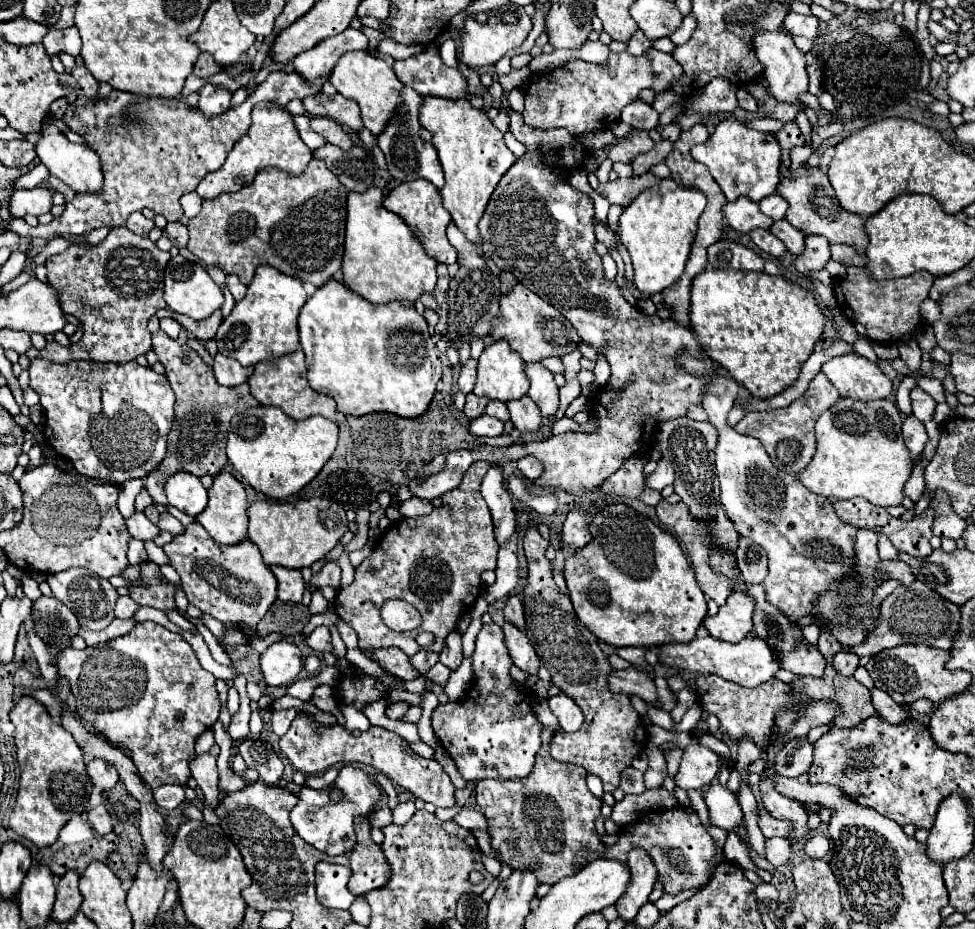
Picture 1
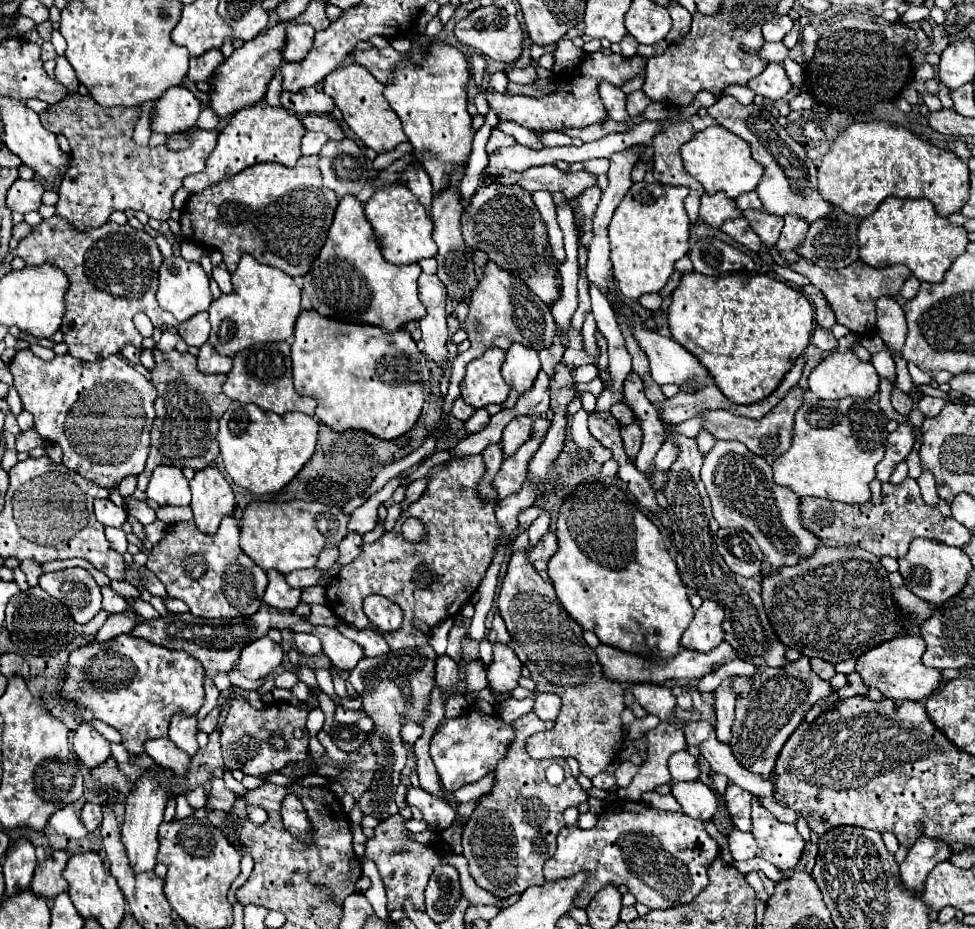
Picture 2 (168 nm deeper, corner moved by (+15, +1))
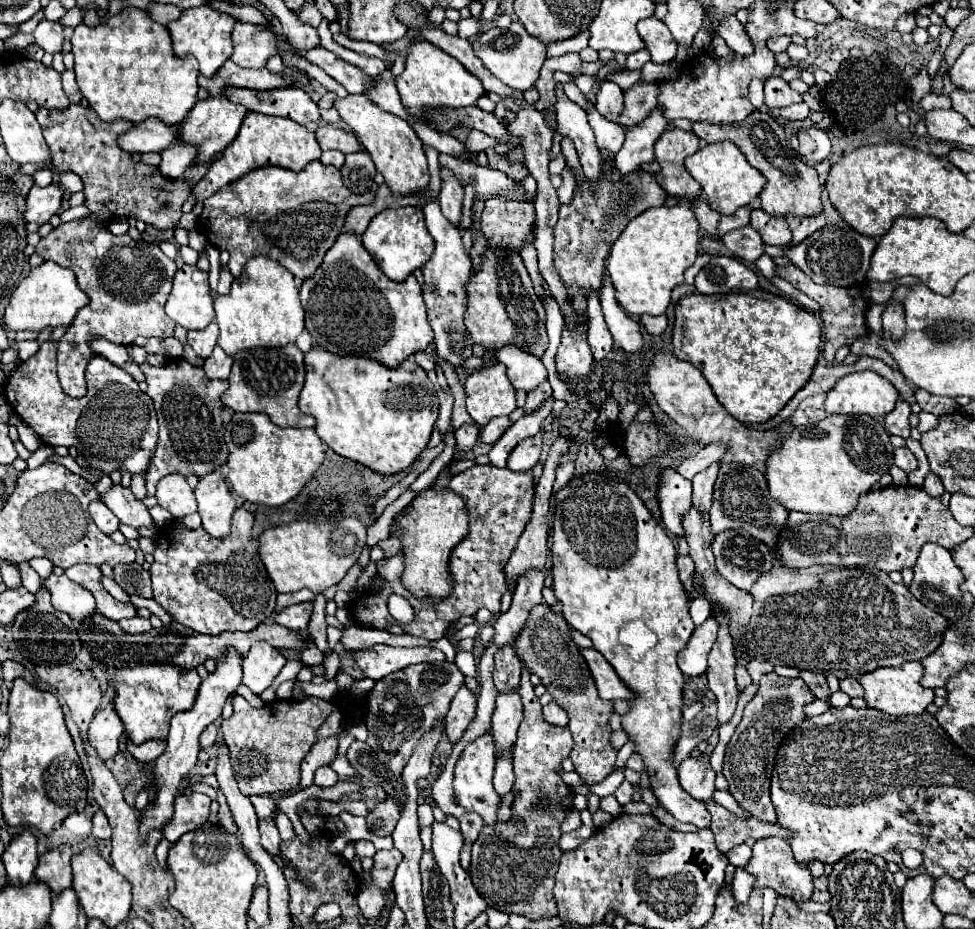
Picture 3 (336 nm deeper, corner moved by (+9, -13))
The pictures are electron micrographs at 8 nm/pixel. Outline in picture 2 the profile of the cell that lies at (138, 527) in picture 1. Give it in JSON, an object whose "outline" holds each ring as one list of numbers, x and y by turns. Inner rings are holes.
{"outline":[[97,499,95,501,95,515,105,527,123,527,127,521,127,513,123,507,117,507,109,499]]}

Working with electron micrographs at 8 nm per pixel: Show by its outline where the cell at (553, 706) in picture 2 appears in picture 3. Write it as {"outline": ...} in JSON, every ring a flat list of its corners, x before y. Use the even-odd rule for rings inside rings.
{"outline":[[551,701,549,705,543,707,543,717,545,717,547,723,551,723,551,725,559,725,559,727,565,727,565,725,569,723,567,713,565,713,555,701]]}

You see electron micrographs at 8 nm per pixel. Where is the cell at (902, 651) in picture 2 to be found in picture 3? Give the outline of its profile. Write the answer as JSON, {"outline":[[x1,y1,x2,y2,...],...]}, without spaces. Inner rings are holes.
{"outline":[[909,661,903,667,883,667,875,669,859,679,861,687,865,689,863,699,867,701,867,707,889,713,889,715,919,715,927,709,927,705,933,703,935,695,931,689,921,687,921,675,923,665,919,661]]}

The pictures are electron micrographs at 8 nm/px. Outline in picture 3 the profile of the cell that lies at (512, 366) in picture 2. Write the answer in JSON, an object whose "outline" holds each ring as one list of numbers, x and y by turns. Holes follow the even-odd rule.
{"outline":[[501,347,497,361,507,367,507,377,515,389,531,391,539,383,547,381,547,369,543,361,519,347]]}

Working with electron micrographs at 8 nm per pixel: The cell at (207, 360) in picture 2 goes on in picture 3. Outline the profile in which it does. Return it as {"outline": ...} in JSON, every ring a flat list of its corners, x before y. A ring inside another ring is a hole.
{"outline":[[217,345,213,349,213,353,205,359,203,369,209,379,227,379,231,373,231,363,233,363,233,359]]}

